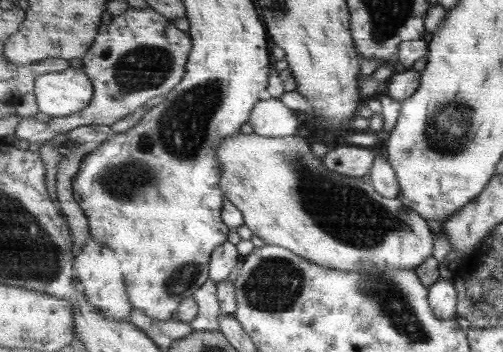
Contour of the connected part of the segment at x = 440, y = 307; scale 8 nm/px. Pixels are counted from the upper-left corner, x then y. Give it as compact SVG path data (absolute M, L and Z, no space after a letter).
M440 279L429 288L429 302L436 318L440 320L454 320L458 306L458 280Z

